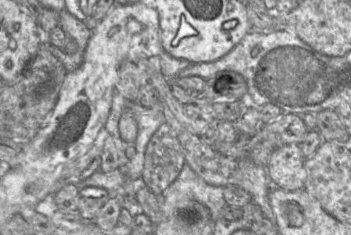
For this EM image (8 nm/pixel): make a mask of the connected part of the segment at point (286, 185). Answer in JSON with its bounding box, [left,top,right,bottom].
[265,144,306,191]

